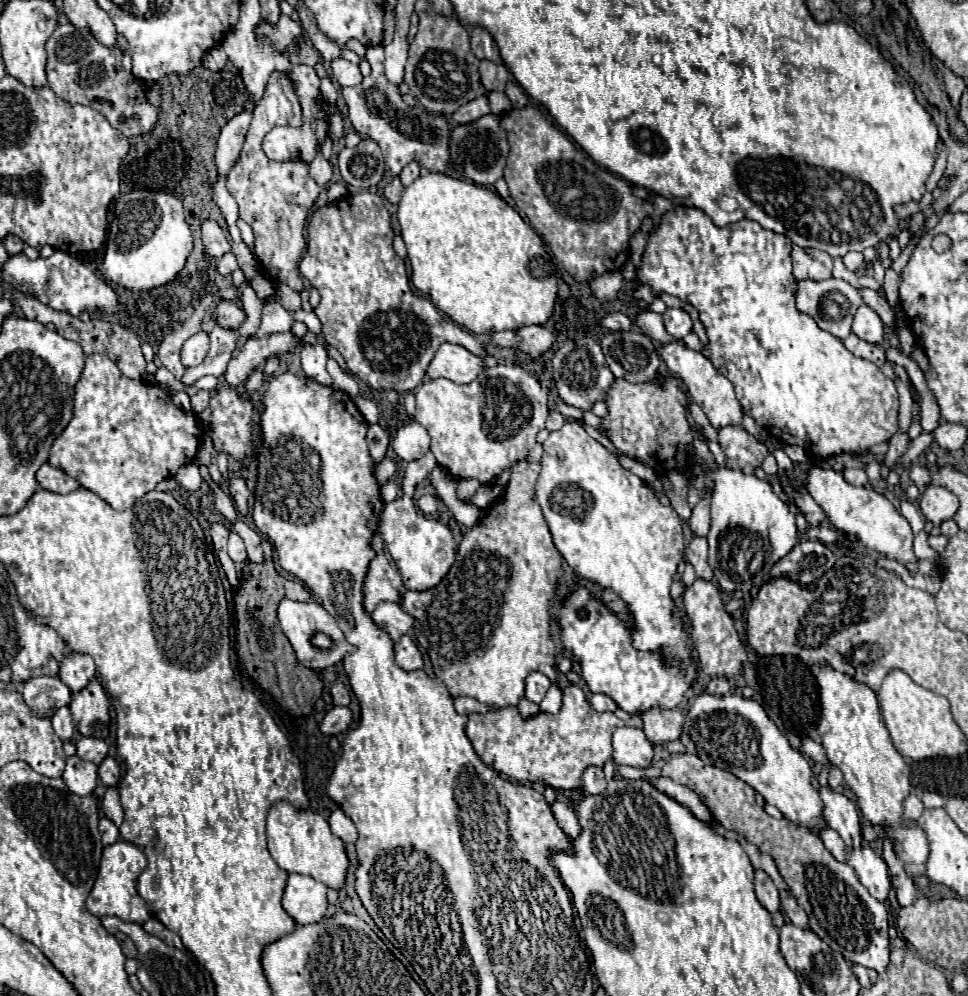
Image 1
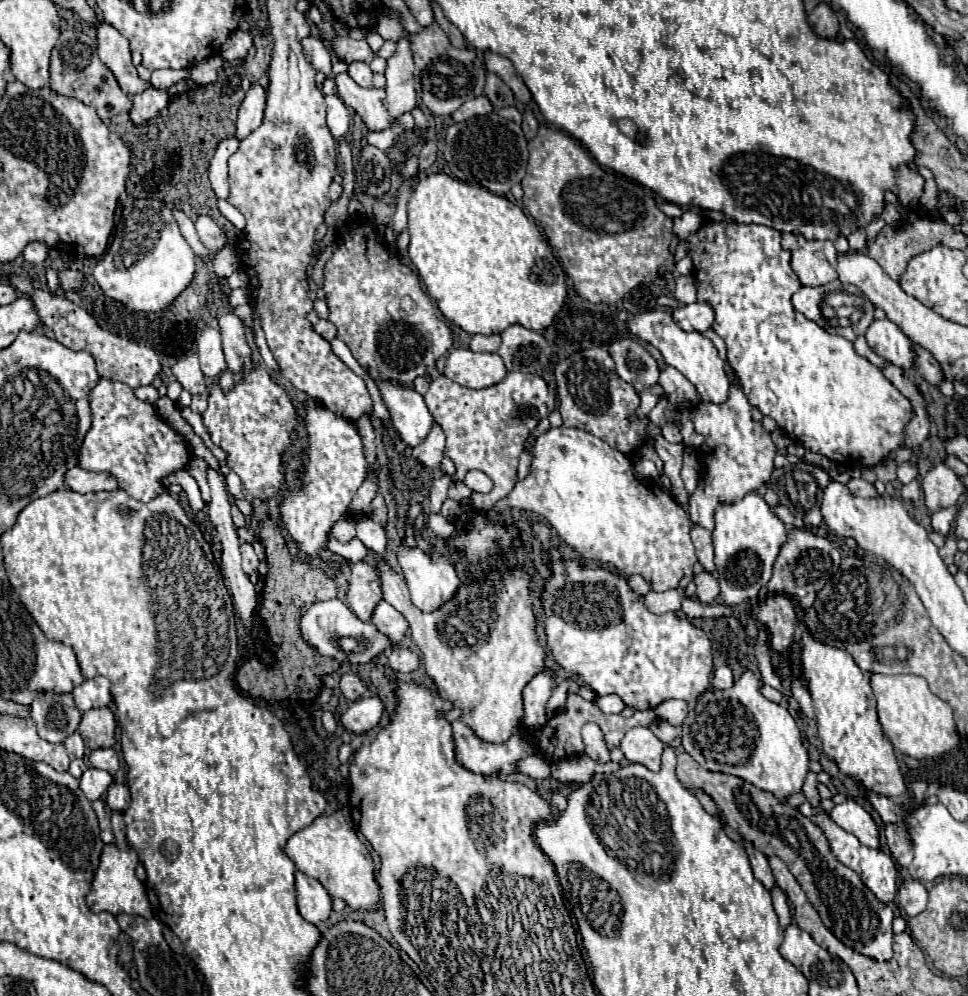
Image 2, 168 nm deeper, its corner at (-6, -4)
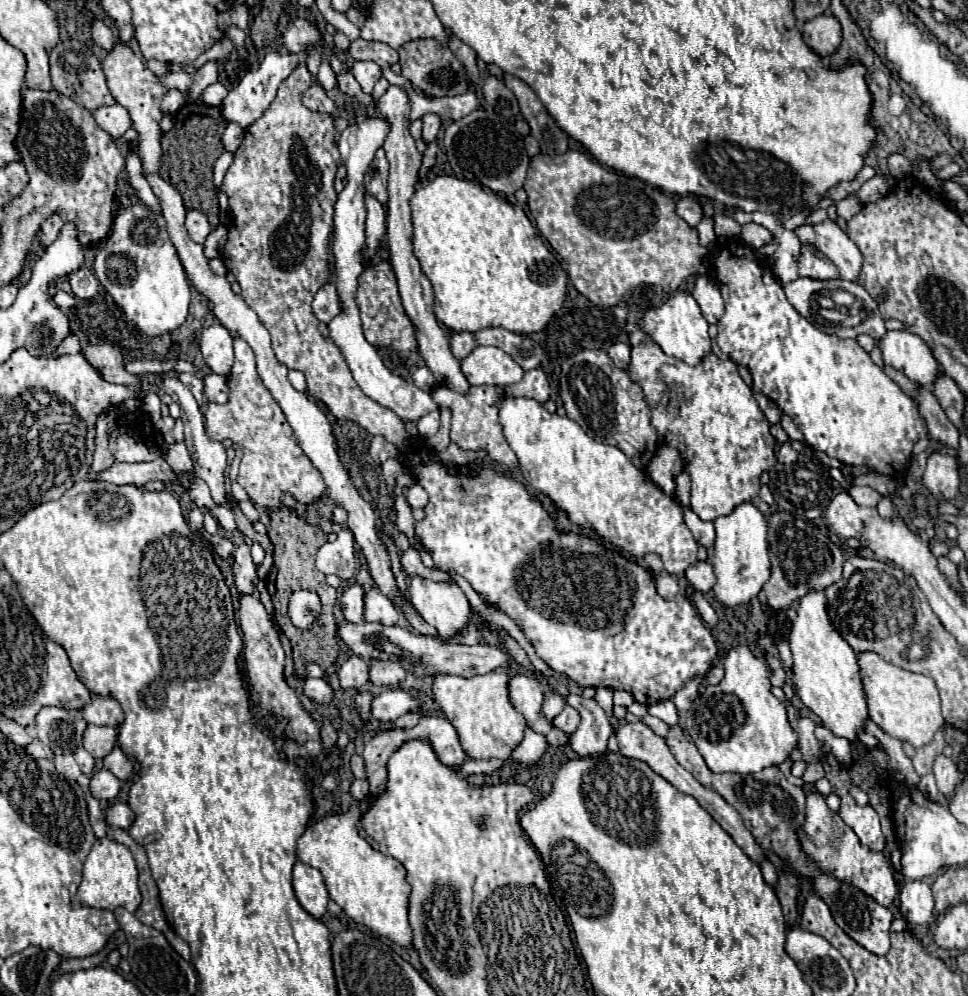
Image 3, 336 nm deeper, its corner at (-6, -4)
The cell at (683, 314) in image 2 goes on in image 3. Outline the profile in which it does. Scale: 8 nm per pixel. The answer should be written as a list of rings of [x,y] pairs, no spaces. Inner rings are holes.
[[[698,276],[694,284],[694,298],[702,308],[702,316],[708,324],[718,324],[724,314],[724,300],[718,292],[718,284],[708,276]]]

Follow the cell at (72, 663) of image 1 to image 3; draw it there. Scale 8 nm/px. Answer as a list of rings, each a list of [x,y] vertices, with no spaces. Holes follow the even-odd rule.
[[[92,696],[92,702],[82,708],[82,716],[88,724],[94,724],[94,726],[120,726],[122,724],[122,708],[116,700],[112,698],[102,698],[102,696]]]

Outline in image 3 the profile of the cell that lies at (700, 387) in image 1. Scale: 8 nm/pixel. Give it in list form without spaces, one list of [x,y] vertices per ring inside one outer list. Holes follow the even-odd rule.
[[[680,288],[680,290],[672,292],[662,306],[648,310],[644,314],[640,326],[646,334],[650,334],[660,344],[660,348],[668,356],[674,356],[690,366],[696,366],[700,362],[700,358],[704,358],[712,350],[710,336],[708,336],[708,322],[704,320],[700,306],[694,300],[690,288]]]

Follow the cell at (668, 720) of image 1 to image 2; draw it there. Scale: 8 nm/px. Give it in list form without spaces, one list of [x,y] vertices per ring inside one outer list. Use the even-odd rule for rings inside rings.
[[[666,700],[658,708],[654,708],[654,712],[656,712],[656,718],[660,718],[672,726],[680,726],[686,718],[684,708],[686,708],[686,702],[682,702],[682,700]]]

